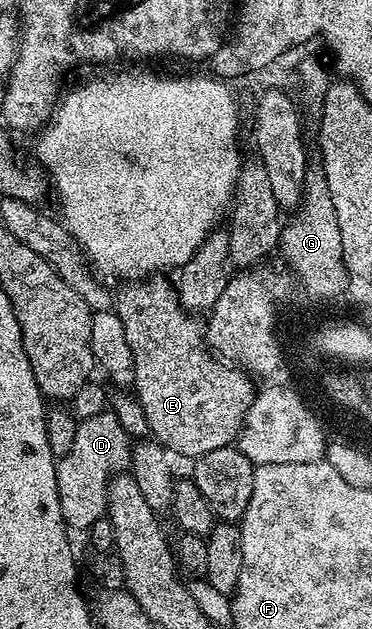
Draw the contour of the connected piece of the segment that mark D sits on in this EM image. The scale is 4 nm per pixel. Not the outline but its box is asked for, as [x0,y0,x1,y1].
[55,409,132,532]

